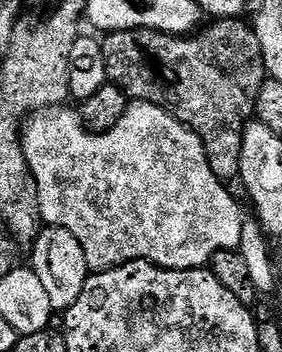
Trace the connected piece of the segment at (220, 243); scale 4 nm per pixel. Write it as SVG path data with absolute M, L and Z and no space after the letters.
M140 101L130 102L127 113L123 113L119 125L115 129L104 131L102 135L94 135L85 128L85 122L76 110L50 109L38 111L37 114L29 116L21 133L21 144L23 153L27 157L27 165L35 177L35 185L39 189L39 209L41 210L42 224L59 229L67 229L79 245L83 245L83 257L87 257L87 265L90 272L109 271L131 261L147 261L157 267L166 267L172 271L195 271L204 268L211 257L220 251L236 251L241 245L241 224L243 212L239 204L233 200L233 195L228 191L226 184L211 173L211 165L207 161L207 153L203 149L203 141L190 127L181 123L165 108L154 103L143 103Z

